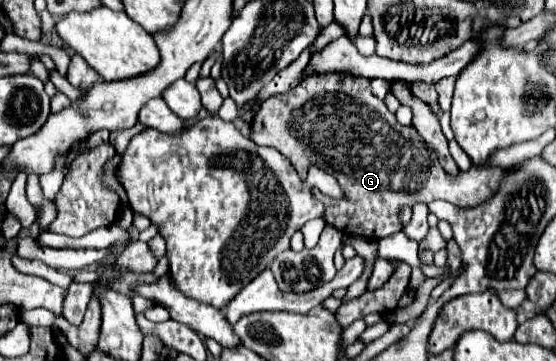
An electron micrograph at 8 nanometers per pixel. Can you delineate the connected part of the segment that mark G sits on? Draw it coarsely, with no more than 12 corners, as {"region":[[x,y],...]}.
{"region":[[307,77],[269,97],[251,141],[345,199],[323,217],[373,241],[401,205],[475,207],[501,167],[449,175],[369,79]]}

